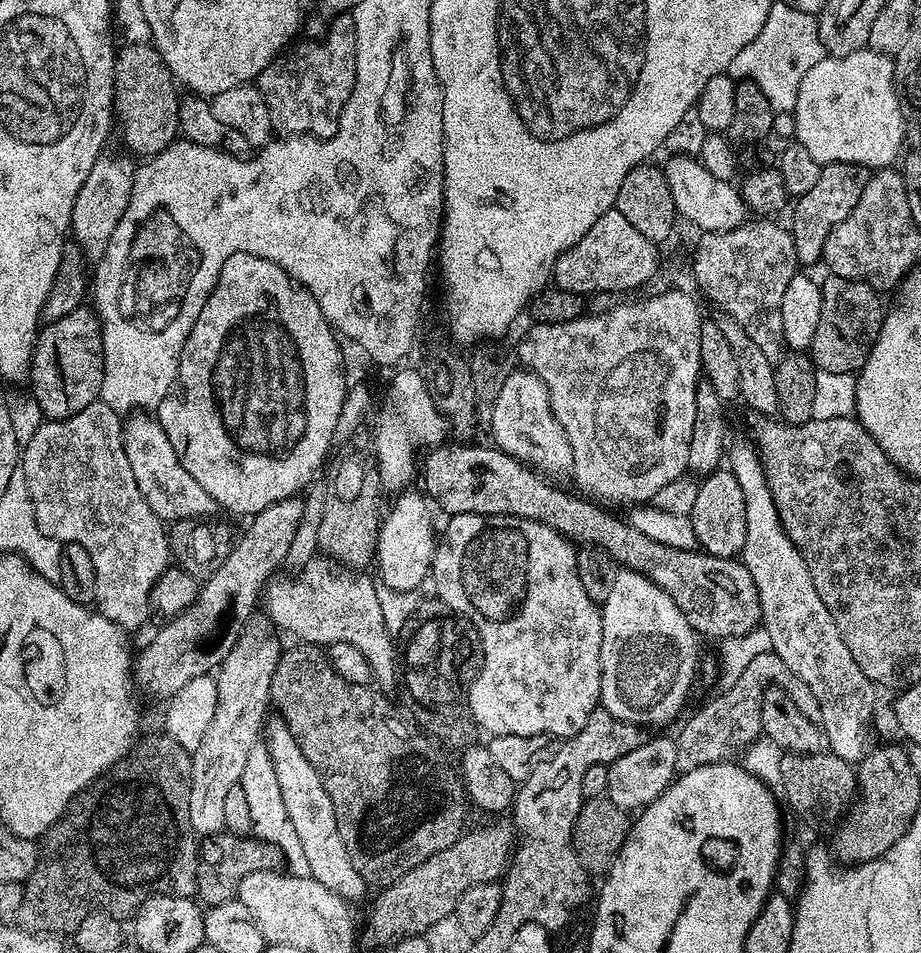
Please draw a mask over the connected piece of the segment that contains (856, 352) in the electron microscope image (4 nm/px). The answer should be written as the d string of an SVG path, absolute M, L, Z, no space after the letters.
M829 275L827 279L820 284L822 314L819 334L810 349L812 363L821 372L856 374L864 367L874 342L880 337L886 308L880 305L881 293L866 282L834 275Z

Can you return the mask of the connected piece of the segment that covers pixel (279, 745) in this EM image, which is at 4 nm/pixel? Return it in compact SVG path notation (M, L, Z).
M271 721L265 729L264 740L268 753L271 754L282 802L286 805L286 812L290 815L295 833L302 845L302 858L309 868L307 868L309 875L346 902L355 904L354 902L358 901L368 890L368 883L350 862L342 836L338 832L337 818L333 803L330 801L330 794L326 793L321 776L302 752L291 727L283 721L281 723Z

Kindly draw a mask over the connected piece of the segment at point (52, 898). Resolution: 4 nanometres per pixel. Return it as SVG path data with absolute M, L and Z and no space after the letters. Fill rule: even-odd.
M148 736L139 741L128 755L109 770L103 772L88 788L82 789L68 804L67 810L60 815L58 822L44 831L38 841L40 857L34 866L34 874L24 884L24 908L26 916L34 923L40 924L39 931L44 934L71 934L82 926L82 918L91 912L105 912L117 918L131 917L141 908L153 893L164 893L168 896L195 897L197 895L196 883L198 882L198 866L200 854L198 851L198 837L190 826L190 790L192 789L192 757L189 749L184 748L173 736Z

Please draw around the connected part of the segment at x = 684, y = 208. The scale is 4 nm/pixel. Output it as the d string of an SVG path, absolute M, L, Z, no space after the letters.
M669 155L668 164L663 165L664 177L674 194L674 206L677 217L689 220L694 227L705 232L729 232L742 226L749 219L750 213L740 196L735 183L722 178L714 178L699 159L691 155Z

